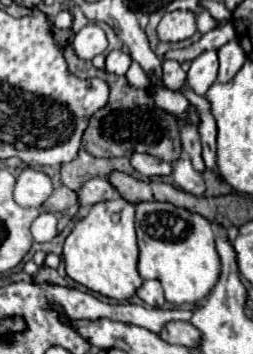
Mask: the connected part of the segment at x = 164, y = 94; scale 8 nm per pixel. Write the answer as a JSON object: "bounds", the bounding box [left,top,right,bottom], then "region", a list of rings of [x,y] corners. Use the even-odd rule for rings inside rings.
{"bounds":[152,88,188,120],"region":[[[156,88],[152,96],[154,96],[158,108],[176,114],[178,120],[184,118],[184,108],[188,108],[188,100],[180,92],[172,92],[168,88]]]}

